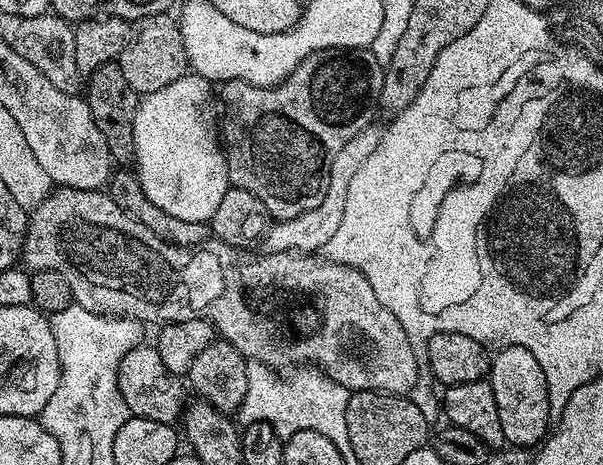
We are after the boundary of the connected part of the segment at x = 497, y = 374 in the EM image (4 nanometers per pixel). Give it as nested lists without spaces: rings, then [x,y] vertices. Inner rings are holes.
[[[522,347],[500,348],[492,356],[487,378],[495,393],[495,405],[499,405],[499,425],[503,425],[506,444],[517,449],[536,448],[550,430],[551,416],[547,377],[543,377],[543,368],[535,361],[535,353]]]

